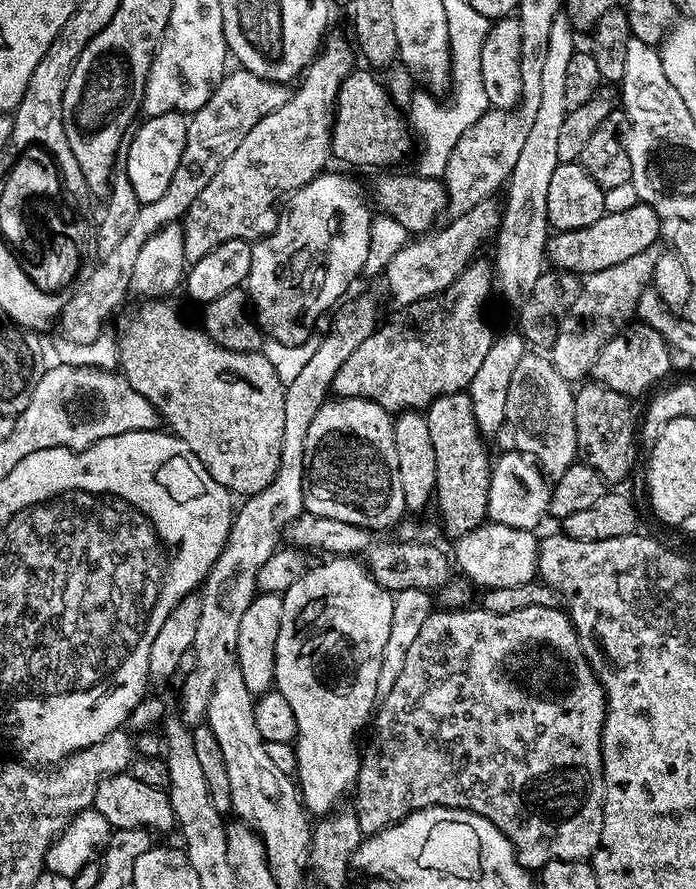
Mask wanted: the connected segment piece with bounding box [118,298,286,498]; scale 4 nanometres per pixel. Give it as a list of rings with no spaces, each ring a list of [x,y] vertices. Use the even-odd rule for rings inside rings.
[[[148,298],[143,301],[141,308],[136,308],[128,316],[128,321],[124,324],[124,329],[118,332],[118,368],[122,373],[127,384],[132,387],[135,392],[142,394],[142,398],[149,400],[156,407],[159,419],[166,423],[167,431],[171,432],[182,442],[186,442],[186,446],[190,446],[190,450],[198,458],[198,462],[202,462],[202,466],[206,466],[206,470],[210,474],[210,478],[214,478],[214,482],[218,482],[229,492],[240,498],[247,498],[258,494],[262,490],[266,490],[266,486],[274,478],[274,474],[278,470],[278,462],[282,454],[282,429],[284,429],[284,421],[286,415],[286,402],[284,401],[285,381],[280,381],[280,376],[276,373],[276,368],[270,361],[264,357],[263,351],[259,352],[234,352],[226,350],[218,346],[213,340],[204,333],[203,327],[195,326],[191,328],[182,317],[176,313],[176,308],[164,298]]]

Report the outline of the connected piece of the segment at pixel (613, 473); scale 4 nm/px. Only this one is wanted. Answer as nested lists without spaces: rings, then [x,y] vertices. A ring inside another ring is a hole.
[[[585,383],[585,388],[575,393],[574,430],[579,459],[590,465],[605,482],[624,480],[631,474],[632,463],[636,460],[638,420],[636,424],[632,417],[629,397],[610,390],[602,383],[591,383]]]

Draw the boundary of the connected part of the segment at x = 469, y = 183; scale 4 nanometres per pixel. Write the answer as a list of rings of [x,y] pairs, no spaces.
[[[489,112],[484,114],[478,122],[472,124],[462,134],[456,146],[454,146],[454,150],[448,156],[442,183],[447,198],[446,210],[451,217],[460,216],[462,213],[472,210],[474,206],[478,206],[480,202],[491,199],[496,194],[494,192],[507,183],[509,175],[514,170],[515,163],[518,162],[523,143],[526,142],[526,130],[528,129],[527,123],[514,122],[511,116],[512,114],[508,112]]]

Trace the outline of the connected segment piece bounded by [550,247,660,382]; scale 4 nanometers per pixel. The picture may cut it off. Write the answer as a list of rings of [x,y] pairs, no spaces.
[[[655,247],[642,250],[642,254],[634,254],[634,258],[626,258],[626,262],[618,262],[618,266],[610,266],[607,270],[598,270],[590,274],[579,285],[574,306],[562,318],[558,338],[554,338],[554,346],[550,349],[550,359],[554,370],[569,382],[583,381],[591,373],[598,354],[604,343],[625,327],[624,320],[636,316],[636,306],[640,295],[651,285],[654,266],[658,262],[660,252]]]

